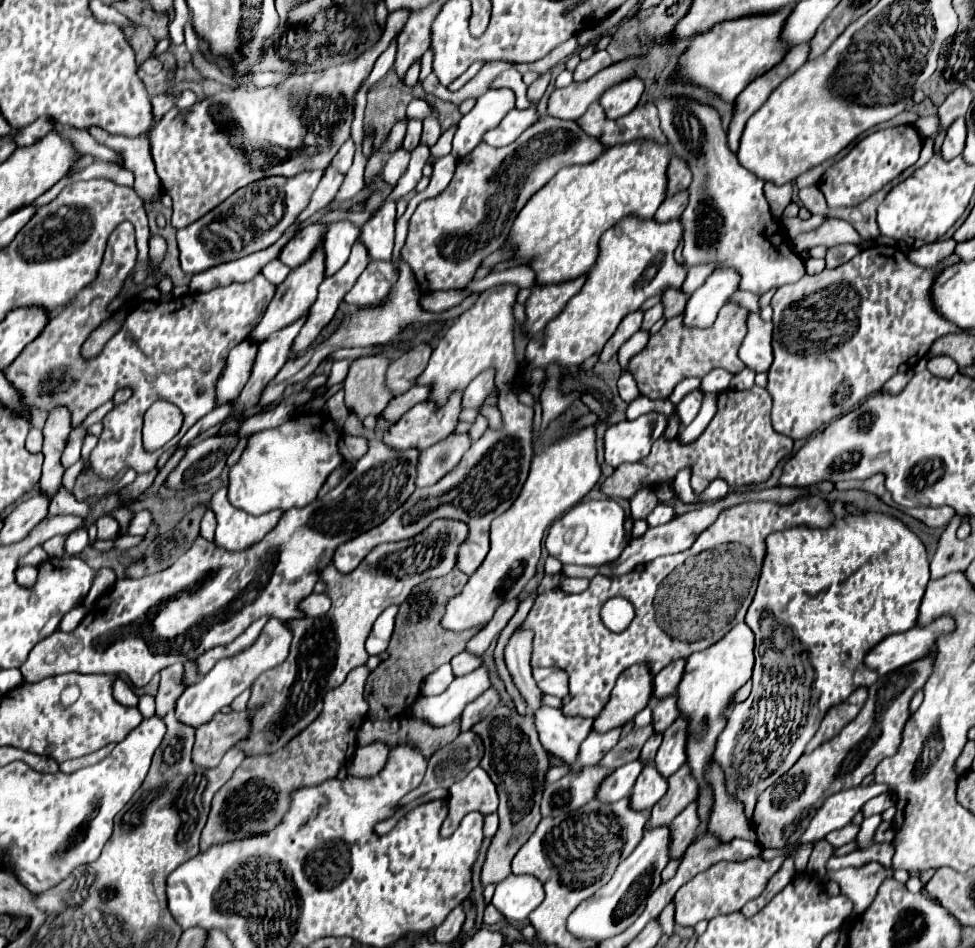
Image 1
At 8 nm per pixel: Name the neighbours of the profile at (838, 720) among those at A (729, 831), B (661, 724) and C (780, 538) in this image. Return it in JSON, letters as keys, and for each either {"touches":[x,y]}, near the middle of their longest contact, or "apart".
{"A":"apart","B":"apart","C":{"touches":[813,734]}}

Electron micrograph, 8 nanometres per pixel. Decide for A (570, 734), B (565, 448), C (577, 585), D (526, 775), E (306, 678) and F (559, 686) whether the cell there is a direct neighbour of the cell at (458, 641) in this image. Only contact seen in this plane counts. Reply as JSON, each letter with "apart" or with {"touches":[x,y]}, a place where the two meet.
{"A":"apart","B":{"touches":[444,611]},"C":"apart","D":"apart","E":{"touches":[424,581]},"F":"apart"}

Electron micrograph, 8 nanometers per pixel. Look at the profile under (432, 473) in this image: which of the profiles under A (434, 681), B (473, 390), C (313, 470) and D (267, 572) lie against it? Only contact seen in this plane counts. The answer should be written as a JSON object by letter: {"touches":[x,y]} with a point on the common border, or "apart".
{"A":"apart","B":"apart","C":"apart","D":{"touches":[416,469]}}

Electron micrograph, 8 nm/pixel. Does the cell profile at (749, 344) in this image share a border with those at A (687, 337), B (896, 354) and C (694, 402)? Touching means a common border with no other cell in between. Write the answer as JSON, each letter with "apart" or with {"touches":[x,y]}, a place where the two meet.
{"A":{"touches":[743,340]},"B":{"touches":[771,345]},"C":"apart"}

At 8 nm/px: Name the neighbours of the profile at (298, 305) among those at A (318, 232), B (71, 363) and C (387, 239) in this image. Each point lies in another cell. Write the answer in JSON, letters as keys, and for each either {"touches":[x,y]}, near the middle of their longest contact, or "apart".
{"A":{"touches":[307,258]},"B":{"touches":[264,312]},"C":"apart"}

